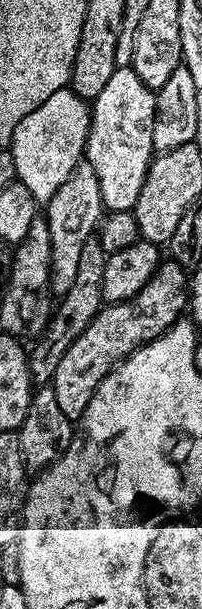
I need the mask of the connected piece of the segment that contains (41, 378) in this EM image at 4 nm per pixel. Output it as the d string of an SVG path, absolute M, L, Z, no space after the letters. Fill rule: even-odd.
M92 239L81 247L81 264L77 266L77 279L73 287L69 287L67 293L62 294L59 309L63 312L63 317L52 316L48 320L45 332L38 338L35 346L29 349L29 371L31 380L36 386L43 387L55 378L57 363L61 363L61 355L69 351L69 347L93 323L93 319L104 308L103 291L101 289L102 280L105 279L105 263L107 262L107 252L102 249L98 239Z

